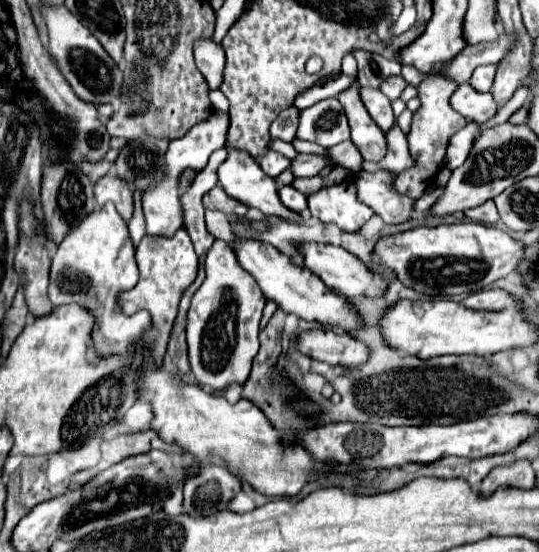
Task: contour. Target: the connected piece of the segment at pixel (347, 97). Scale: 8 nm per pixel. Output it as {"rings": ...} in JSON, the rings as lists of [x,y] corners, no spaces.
{"rings":[[[358,84],[344,90],[338,96],[338,100],[344,106],[344,112],[348,116],[348,124],[352,130],[352,142],[360,150],[362,158],[370,162],[380,162],[388,152],[388,144],[386,144],[384,132],[378,128],[378,124],[374,124],[374,120],[370,118],[370,114],[366,112],[360,100]]]}

